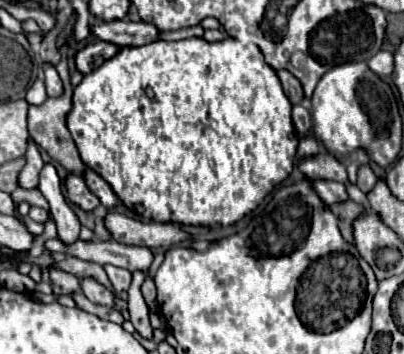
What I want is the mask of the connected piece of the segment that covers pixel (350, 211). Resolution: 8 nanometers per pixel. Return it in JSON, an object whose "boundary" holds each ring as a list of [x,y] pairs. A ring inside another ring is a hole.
{"boundary":[[[352,200],[334,204],[334,206],[330,206],[330,208],[332,208],[332,212],[334,212],[336,218],[338,218],[338,226],[340,226],[340,232],[342,232],[342,236],[344,236],[344,240],[350,242],[350,244],[354,244],[352,222],[354,222],[358,216],[362,216],[362,214],[366,212],[366,208],[360,206],[360,204],[356,204],[356,202],[352,202]]]}

